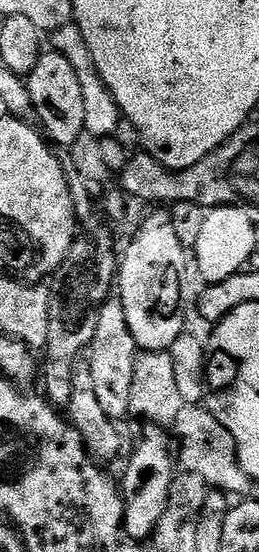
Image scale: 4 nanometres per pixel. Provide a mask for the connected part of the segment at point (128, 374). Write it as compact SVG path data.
M121 300L107 301L96 318L96 335L88 350L88 368L92 375L92 391L96 391L96 399L104 410L104 415L108 415L112 422L121 422L121 417L125 418L130 412L132 371L136 371L139 352L136 339L128 327Z

